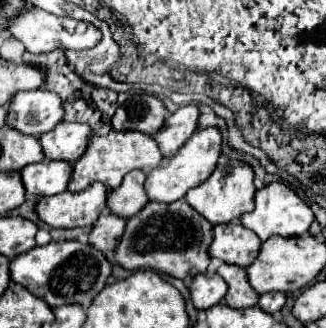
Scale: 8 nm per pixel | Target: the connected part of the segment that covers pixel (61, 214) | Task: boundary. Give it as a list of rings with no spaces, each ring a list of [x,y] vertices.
[[[91,183],[91,187],[71,193],[45,195],[37,201],[35,213],[43,223],[55,229],[93,225],[99,213],[105,209],[107,187],[103,183]]]

